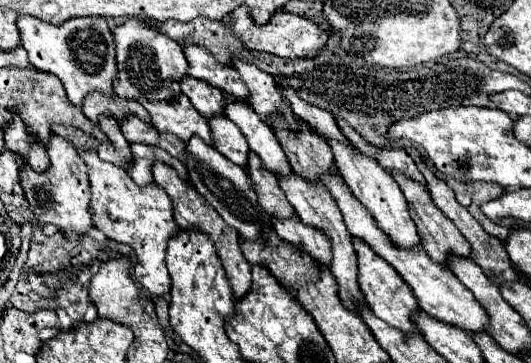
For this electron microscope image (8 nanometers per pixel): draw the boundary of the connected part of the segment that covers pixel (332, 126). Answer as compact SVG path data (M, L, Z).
M281 84L281 92L285 92L285 98L293 104L293 112L297 112L297 118L301 118L317 136L321 136L325 142L337 140L345 146L349 146L349 140L345 138L345 134L341 132L341 128L337 126L335 118L311 104L305 104L305 100L301 100L291 88L285 88L285 84Z

